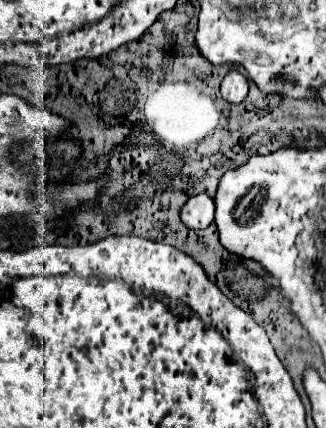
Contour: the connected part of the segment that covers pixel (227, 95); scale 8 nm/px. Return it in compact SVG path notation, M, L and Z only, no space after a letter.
M239 72L227 74L221 82L221 96L229 104L241 104L247 98L247 92L249 92L249 82Z

